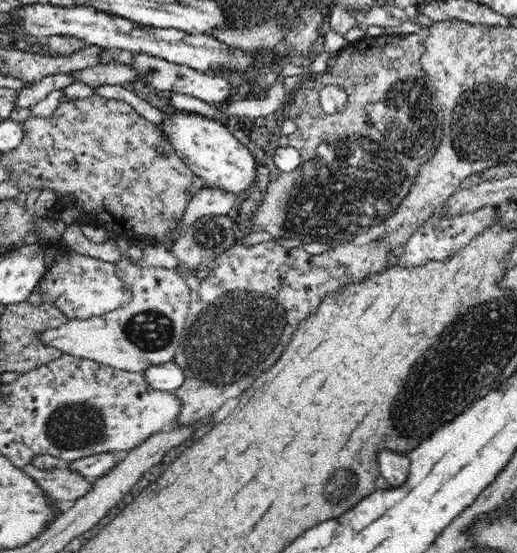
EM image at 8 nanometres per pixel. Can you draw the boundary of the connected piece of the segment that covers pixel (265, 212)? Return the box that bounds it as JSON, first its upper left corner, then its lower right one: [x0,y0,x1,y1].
[237,35,442,244]

